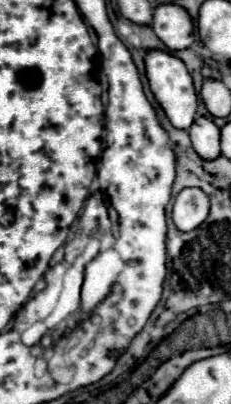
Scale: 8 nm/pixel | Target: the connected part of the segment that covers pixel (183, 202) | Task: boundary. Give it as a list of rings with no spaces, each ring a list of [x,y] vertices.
[[[189,187],[175,197],[173,223],[179,231],[197,229],[207,219],[207,215],[209,215],[209,197],[201,189]]]

